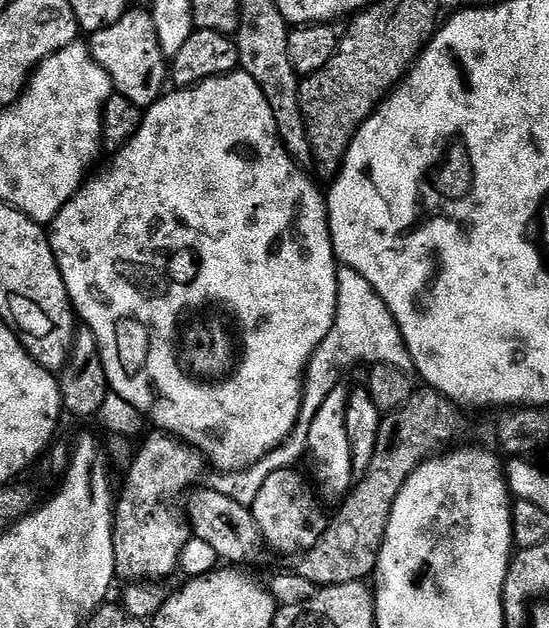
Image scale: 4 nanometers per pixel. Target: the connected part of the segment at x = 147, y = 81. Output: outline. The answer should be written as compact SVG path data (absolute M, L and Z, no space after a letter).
M151 11L125 12L124 17L109 28L91 33L90 47L92 57L107 70L115 91L126 97L131 104L141 110L147 110L160 99L165 91L164 80L166 84L170 76L170 68L166 63L166 54L160 45Z

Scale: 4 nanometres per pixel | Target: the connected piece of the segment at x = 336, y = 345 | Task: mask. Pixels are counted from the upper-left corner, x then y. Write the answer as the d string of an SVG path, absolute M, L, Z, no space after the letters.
M341 267L337 271L338 278L338 298L336 299L336 321L326 334L326 338L318 346L318 350L308 363L306 373L306 383L304 386L304 403L300 406L300 420L296 424L296 429L288 435L288 439L280 444L273 451L270 451L251 467L239 473L216 473L212 472L208 478L205 477L205 487L218 490L220 494L233 498L239 505L251 507L257 500L258 491L262 488L263 482L270 474L278 470L296 468L299 460L305 459L308 451L308 435L310 434L311 423L314 422L318 410L326 402L327 396L337 391L336 383L340 380L340 375L347 368L352 368L356 363L370 362L369 364L385 365L389 368L412 368L412 356L408 348L403 344L403 336L400 328L396 325L396 320L392 317L391 310L384 305L384 299L379 292L370 291L370 285L362 274L358 274L352 268Z

